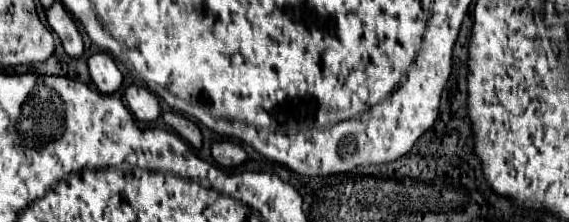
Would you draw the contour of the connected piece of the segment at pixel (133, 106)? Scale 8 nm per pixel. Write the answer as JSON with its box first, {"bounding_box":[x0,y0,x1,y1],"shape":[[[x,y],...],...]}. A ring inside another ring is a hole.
{"bounding_box":[125,85,161,121],"shape":[[[139,85],[127,87],[125,99],[127,99],[127,105],[133,111],[133,115],[141,121],[155,121],[161,115],[157,97],[145,87],[139,87]]]}

